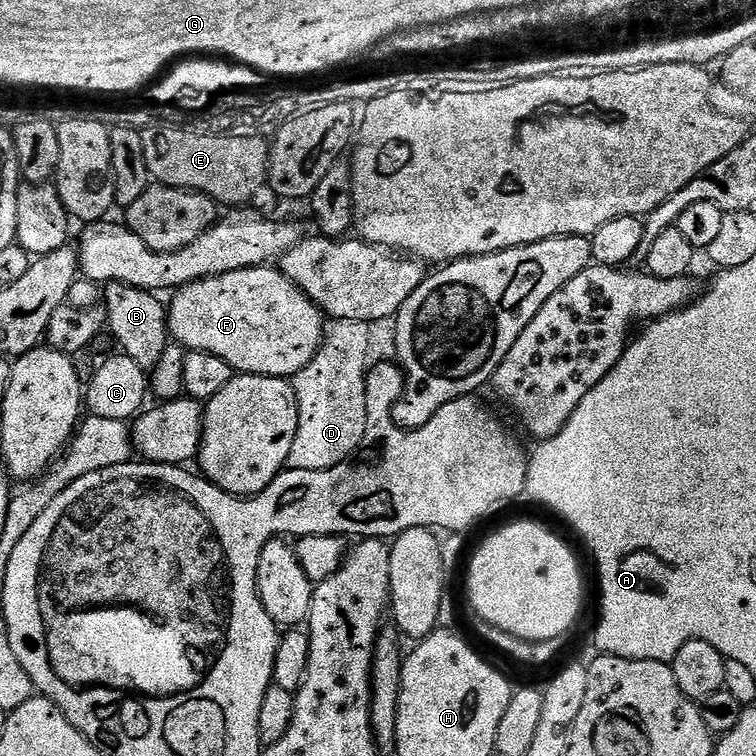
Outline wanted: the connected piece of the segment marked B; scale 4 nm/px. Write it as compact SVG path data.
M109 284L102 292L102 307L108 314L107 331L112 331L114 339L120 343L119 351L125 356L134 358L134 362L138 362L138 366L142 366L145 370L151 370L158 362L158 358L162 358L162 350L166 350L166 346L170 343L170 333L168 330L168 313L166 304L159 300L156 292L143 292L141 288L134 286L126 286L125 284Z

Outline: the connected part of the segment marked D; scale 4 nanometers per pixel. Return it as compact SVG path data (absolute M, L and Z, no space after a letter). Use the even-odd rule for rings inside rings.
M332 320L325 327L324 340L314 358L305 368L291 377L290 383L298 402L298 434L294 434L294 446L290 446L288 468L294 470L322 471L348 460L360 448L366 431L366 380L368 351L370 350L369 325L353 320Z

